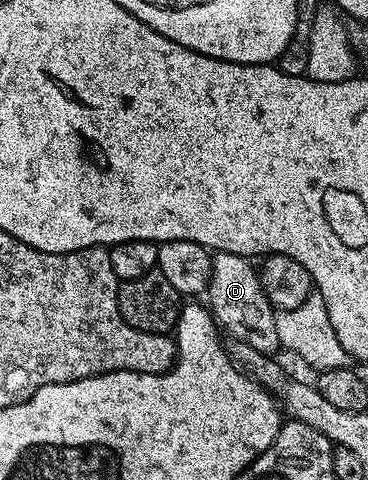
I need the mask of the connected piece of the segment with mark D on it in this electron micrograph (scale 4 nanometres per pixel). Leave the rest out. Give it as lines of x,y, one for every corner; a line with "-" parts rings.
217,252
211,260
212,271
207,281
206,305
213,318
223,328
224,325
228,328
229,338
250,343
250,347
260,353
275,354
275,349
279,350
282,345
282,332
276,326
277,310
272,308
260,285
257,266
249,258
233,253

